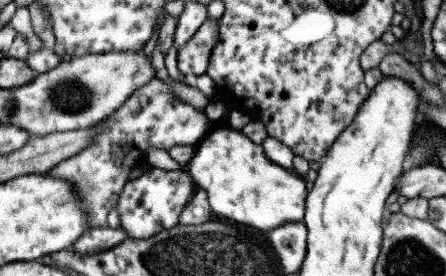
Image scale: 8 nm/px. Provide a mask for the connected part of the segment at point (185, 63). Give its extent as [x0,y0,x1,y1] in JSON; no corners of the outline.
[176,17,218,79]

